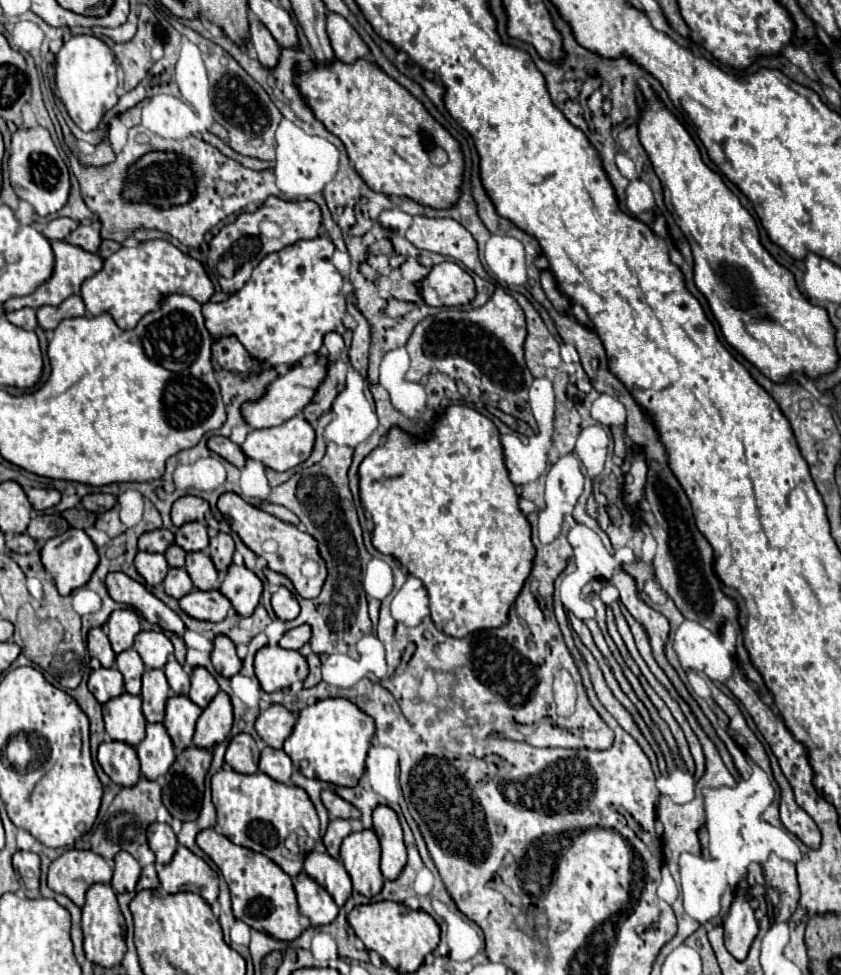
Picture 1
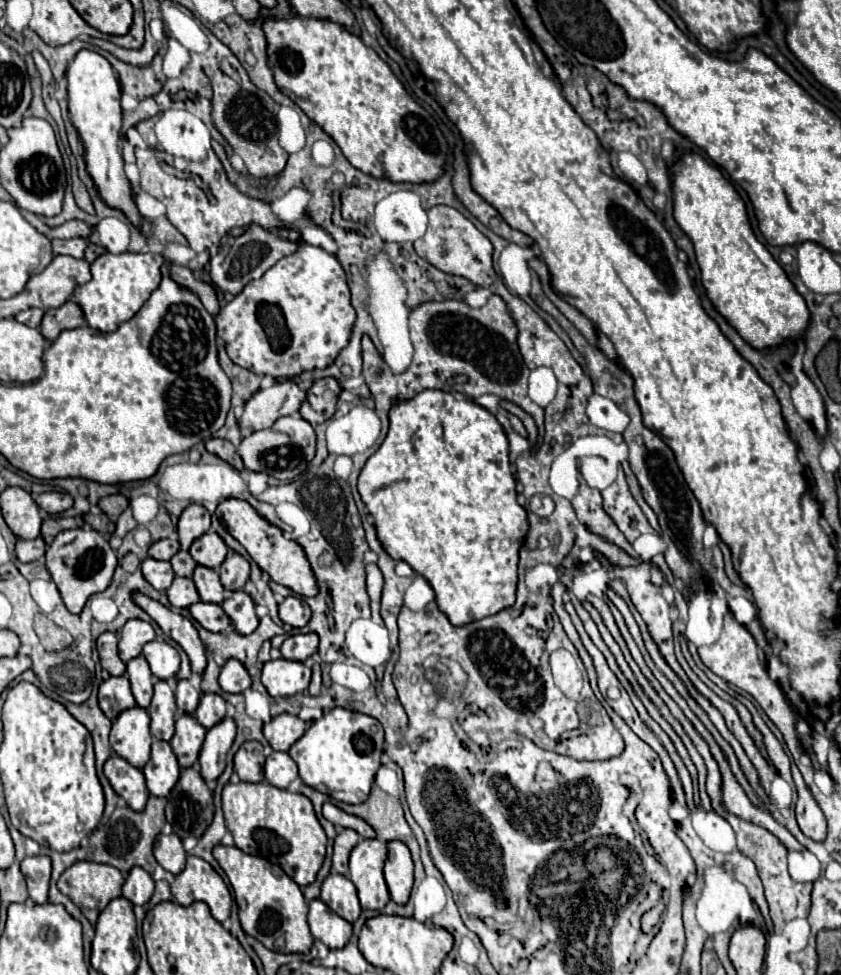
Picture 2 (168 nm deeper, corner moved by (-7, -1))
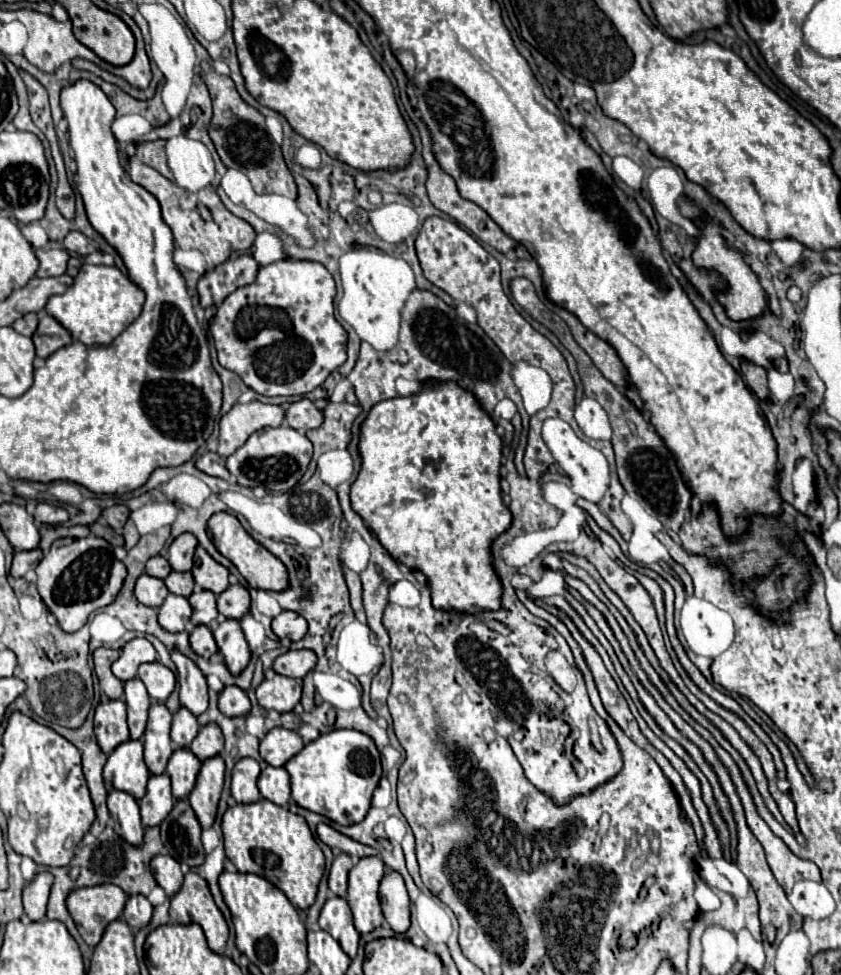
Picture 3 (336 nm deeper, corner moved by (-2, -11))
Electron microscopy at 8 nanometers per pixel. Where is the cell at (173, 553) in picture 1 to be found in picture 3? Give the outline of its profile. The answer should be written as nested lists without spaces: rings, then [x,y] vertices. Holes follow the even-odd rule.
[[[171,572],[163,582],[169,592],[173,592],[177,596],[185,596],[185,598],[189,598],[195,588],[195,580],[193,580],[191,572]]]

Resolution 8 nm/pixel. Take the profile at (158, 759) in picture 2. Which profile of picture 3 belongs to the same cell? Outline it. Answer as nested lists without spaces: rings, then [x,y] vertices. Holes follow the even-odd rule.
[[[167,774],[151,776],[147,794],[139,800],[141,822],[143,826],[159,826],[173,808],[171,796],[171,780]]]

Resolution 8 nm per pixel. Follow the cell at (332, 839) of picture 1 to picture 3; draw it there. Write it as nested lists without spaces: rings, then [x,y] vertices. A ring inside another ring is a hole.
[[[337,854],[329,872],[329,888],[335,896],[347,896],[347,874],[353,868],[353,860],[347,854]]]

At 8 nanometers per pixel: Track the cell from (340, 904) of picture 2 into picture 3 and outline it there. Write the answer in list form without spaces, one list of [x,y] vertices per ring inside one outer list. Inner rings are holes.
[[[333,896],[325,902],[319,916],[319,928],[329,932],[349,958],[355,958],[359,946],[359,932],[353,926],[351,908],[345,898]]]

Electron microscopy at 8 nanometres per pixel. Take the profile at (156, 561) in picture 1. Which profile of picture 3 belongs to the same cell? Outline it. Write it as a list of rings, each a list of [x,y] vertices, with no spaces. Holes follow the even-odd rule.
[[[141,574],[137,584],[135,584],[137,600],[145,606],[151,606],[151,608],[159,608],[167,594],[169,592],[167,592],[167,586],[163,584],[163,580],[147,576],[147,574]]]

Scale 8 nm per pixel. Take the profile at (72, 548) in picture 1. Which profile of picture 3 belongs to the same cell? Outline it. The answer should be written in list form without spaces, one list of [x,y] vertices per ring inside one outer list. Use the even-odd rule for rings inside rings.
[[[89,534],[87,538],[79,540],[55,540],[51,544],[49,554],[45,554],[39,566],[35,568],[35,574],[37,592],[43,598],[45,606],[57,618],[61,630],[71,634],[85,626],[91,612],[115,600],[127,578],[127,568],[113,556],[113,546],[107,540]]]

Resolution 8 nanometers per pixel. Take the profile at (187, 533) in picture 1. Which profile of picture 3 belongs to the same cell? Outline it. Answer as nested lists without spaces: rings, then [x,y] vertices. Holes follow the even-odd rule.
[[[203,548],[195,550],[193,570],[191,570],[195,584],[203,590],[209,590],[213,594],[221,594],[229,586],[229,570],[215,562]]]

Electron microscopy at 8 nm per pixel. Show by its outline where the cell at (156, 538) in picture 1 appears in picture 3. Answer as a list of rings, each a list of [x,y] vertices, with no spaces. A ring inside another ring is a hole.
[[[153,556],[151,560],[147,560],[147,570],[145,574],[153,576],[153,578],[167,578],[171,574],[171,566],[163,556]]]

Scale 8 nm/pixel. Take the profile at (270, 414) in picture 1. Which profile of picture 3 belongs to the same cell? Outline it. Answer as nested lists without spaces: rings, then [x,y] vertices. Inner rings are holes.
[[[249,402],[243,406],[233,406],[219,420],[219,456],[231,456],[237,448],[241,448],[247,438],[267,426],[281,426],[285,418],[285,410],[281,406]]]

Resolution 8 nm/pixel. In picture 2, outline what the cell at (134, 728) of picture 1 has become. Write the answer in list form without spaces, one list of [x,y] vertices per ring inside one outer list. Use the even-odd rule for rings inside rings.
[[[132,706],[122,710],[112,722],[110,744],[118,756],[128,760],[136,768],[144,768],[150,758],[150,718],[146,708]]]

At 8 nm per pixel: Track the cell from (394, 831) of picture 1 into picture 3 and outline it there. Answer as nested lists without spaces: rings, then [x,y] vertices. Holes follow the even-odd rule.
[[[389,872],[381,880],[379,888],[381,896],[381,908],[385,914],[385,920],[395,930],[395,934],[403,934],[411,926],[411,900],[407,896],[407,888],[403,878],[397,872]]]

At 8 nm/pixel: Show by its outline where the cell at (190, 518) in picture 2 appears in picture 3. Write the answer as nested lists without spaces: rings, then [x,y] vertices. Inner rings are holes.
[[[181,534],[169,546],[169,564],[175,572],[189,572],[193,564],[193,554],[197,548],[197,540],[193,534]]]

